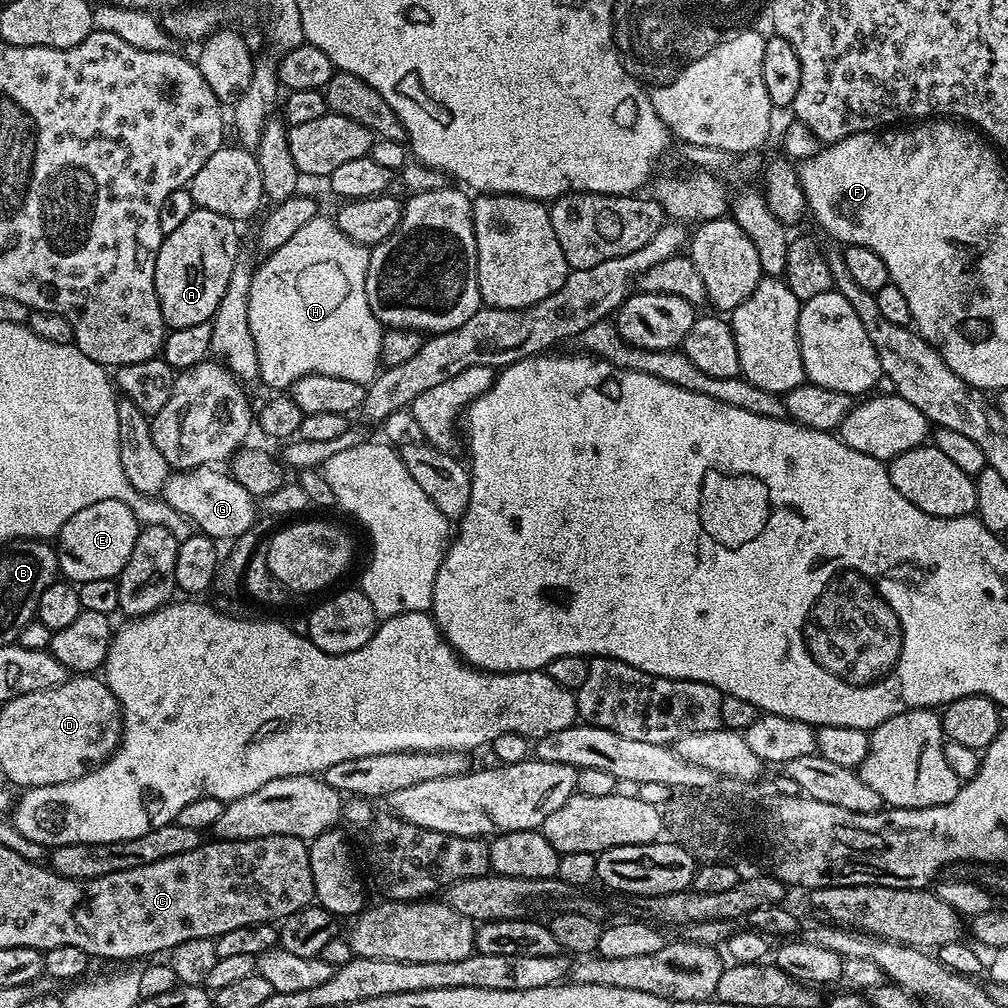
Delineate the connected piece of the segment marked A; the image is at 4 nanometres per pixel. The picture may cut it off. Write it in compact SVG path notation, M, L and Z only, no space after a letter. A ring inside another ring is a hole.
M193 207L190 218L185 218L178 230L165 235L154 266L154 286L162 318L169 329L211 321L218 302L222 302L222 294L226 294L226 282L230 282L236 255L242 250L236 228L235 220L214 214L214 210Z

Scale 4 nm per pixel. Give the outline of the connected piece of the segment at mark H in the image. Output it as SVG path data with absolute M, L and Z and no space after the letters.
M317 218L306 222L290 242L278 246L278 250L267 253L262 263L252 274L252 285L250 286L250 334L254 336L254 346L258 352L258 366L260 367L259 383L264 383L268 390L288 390L298 378L302 378L305 372L317 372L318 374L334 374L334 378L350 378L350 382L358 382L365 386L372 383L376 373L381 371L380 351L382 350L382 334L384 328L380 319L370 310L370 302L366 298L366 274L368 273L369 249L362 244L355 244L331 219L323 220Z

